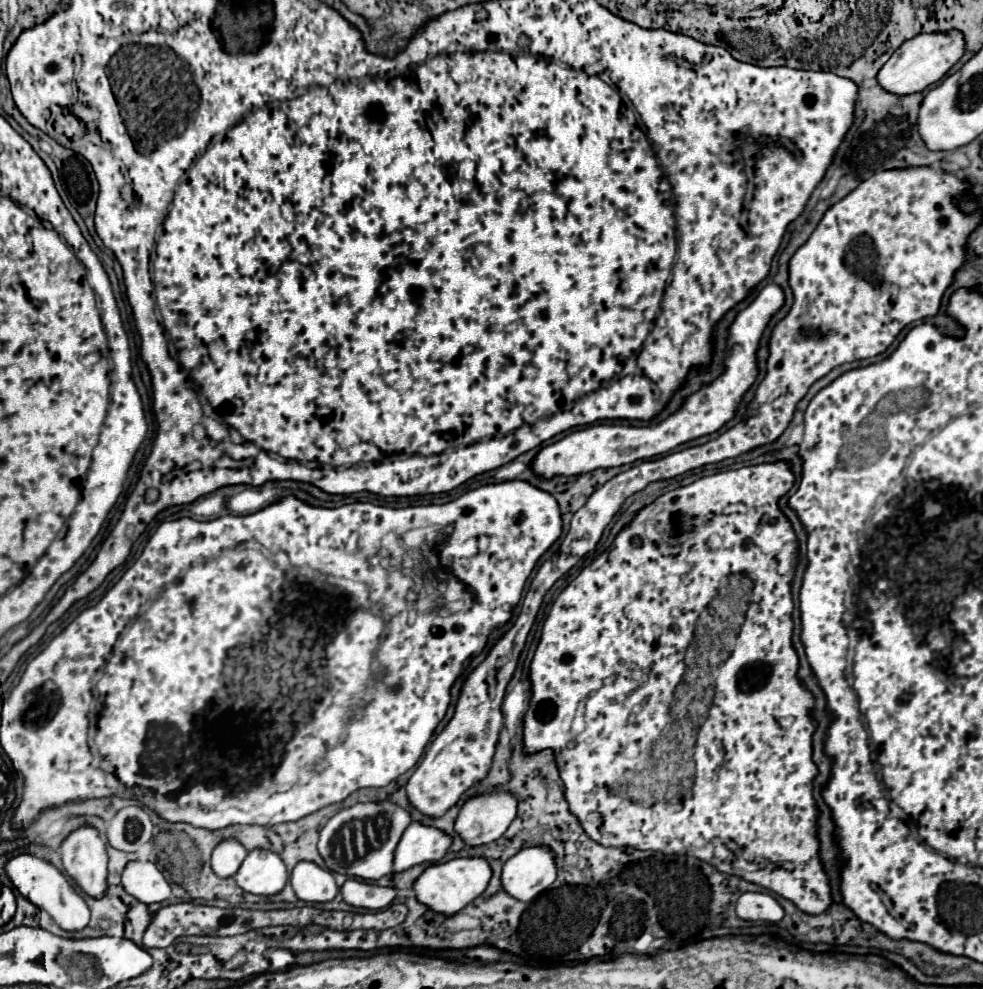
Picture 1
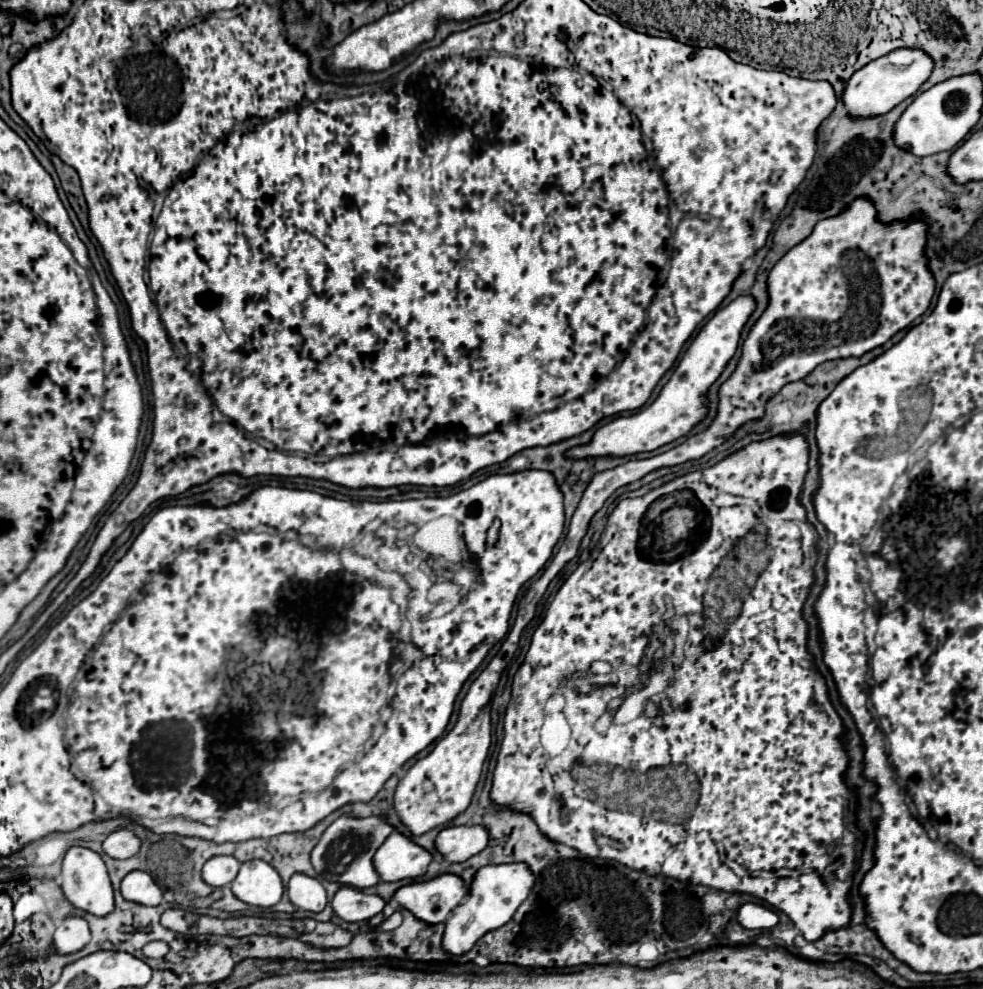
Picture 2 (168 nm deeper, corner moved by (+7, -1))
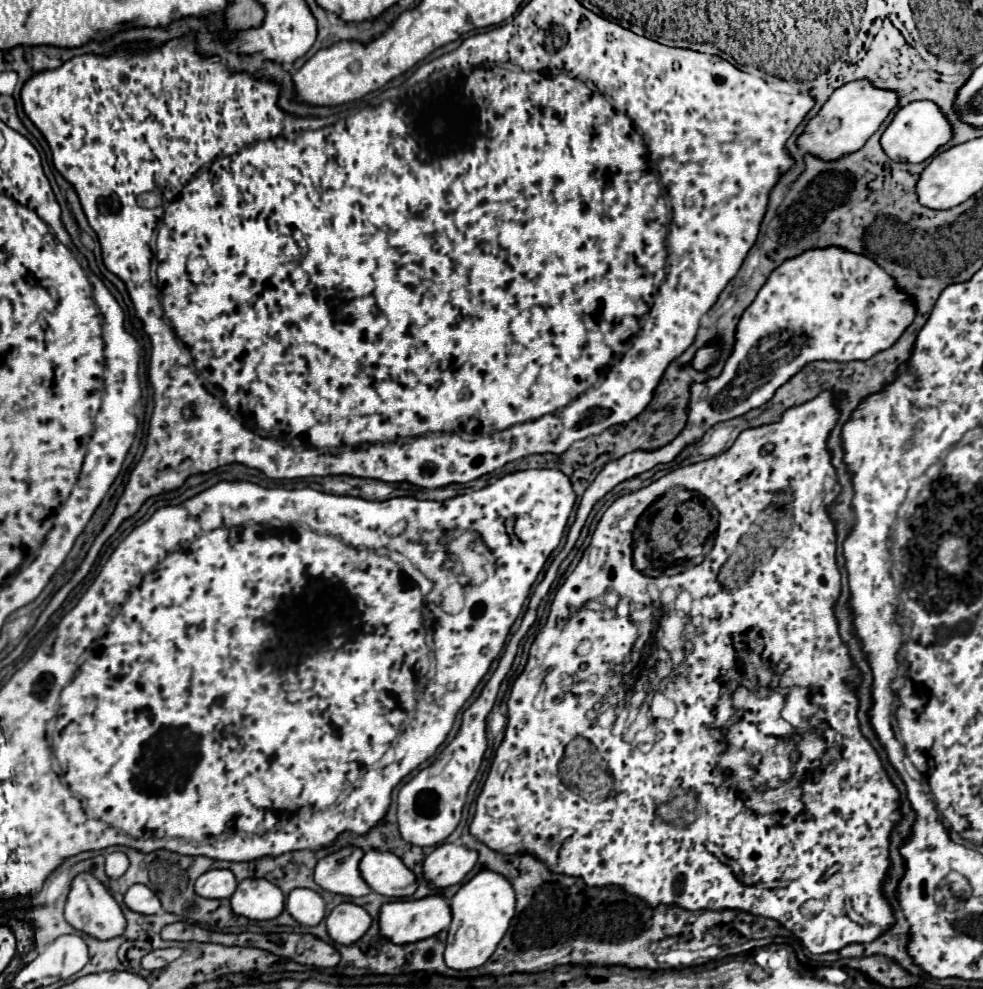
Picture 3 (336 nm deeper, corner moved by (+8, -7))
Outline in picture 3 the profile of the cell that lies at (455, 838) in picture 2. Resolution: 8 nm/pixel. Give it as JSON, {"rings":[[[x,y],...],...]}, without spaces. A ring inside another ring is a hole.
{"rings":[[[444,843],[426,857],[422,875],[430,889],[446,889],[450,885],[462,883],[474,865],[476,851],[470,851],[458,843]]]}

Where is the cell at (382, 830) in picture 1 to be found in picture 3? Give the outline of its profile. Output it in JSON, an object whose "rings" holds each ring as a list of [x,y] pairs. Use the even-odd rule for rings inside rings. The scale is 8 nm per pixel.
{"rings":[[[346,847],[318,861],[314,869],[314,881],[330,893],[346,897],[364,897],[370,893],[370,887],[360,875],[358,863],[364,855],[362,849]]]}

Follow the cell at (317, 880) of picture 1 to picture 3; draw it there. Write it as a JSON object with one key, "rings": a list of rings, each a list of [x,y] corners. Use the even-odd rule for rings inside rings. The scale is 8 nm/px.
{"rings":[[[294,889],[286,899],[286,911],[298,923],[314,927],[324,919],[324,899],[312,889]]]}

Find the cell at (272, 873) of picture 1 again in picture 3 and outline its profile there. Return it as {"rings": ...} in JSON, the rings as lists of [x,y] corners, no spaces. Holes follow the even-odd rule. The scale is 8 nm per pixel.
{"rings":[[[248,879],[238,883],[238,889],[230,897],[232,911],[236,915],[266,921],[274,919],[284,909],[284,895],[270,881]]]}

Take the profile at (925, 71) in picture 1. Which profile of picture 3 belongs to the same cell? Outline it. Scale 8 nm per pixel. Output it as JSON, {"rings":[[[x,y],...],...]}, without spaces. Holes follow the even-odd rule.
{"rings":[[[852,81],[842,87],[838,87],[830,99],[822,105],[822,109],[812,117],[802,131],[802,135],[796,139],[796,145],[810,153],[812,157],[818,157],[822,161],[836,161],[844,155],[850,155],[858,151],[882,125],[882,121],[888,117],[888,113],[896,107],[896,93],[886,89],[876,89],[868,81]]]}

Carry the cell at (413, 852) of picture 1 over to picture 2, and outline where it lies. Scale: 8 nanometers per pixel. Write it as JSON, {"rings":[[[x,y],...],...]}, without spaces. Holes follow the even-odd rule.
{"rings":[[[393,831],[375,853],[375,869],[383,881],[413,879],[427,873],[433,855],[411,841],[407,835]]]}

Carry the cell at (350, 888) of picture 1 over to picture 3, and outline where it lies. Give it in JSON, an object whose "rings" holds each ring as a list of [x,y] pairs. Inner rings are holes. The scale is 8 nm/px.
{"rings":[[[340,903],[326,917],[328,935],[340,945],[354,945],[368,931],[370,923],[370,915],[354,903]]]}

